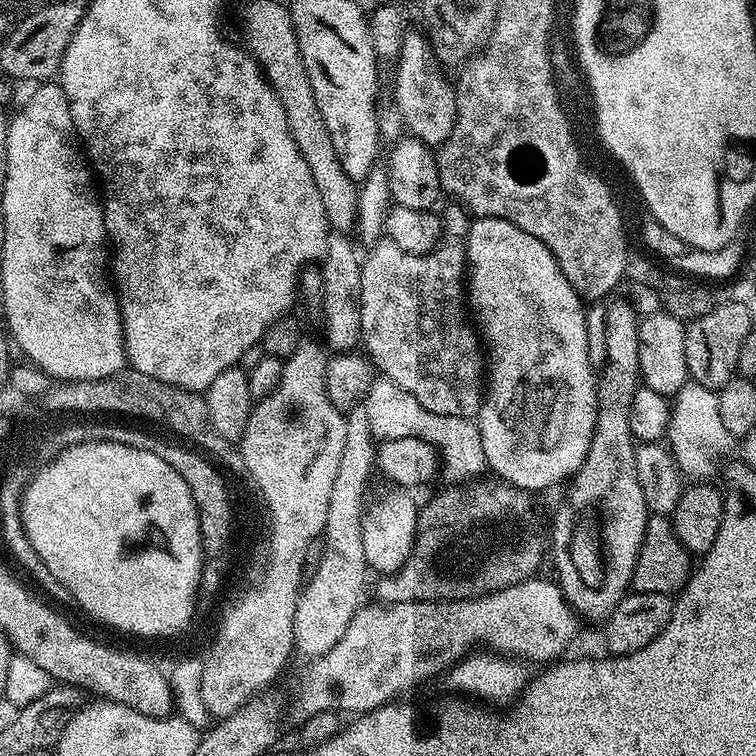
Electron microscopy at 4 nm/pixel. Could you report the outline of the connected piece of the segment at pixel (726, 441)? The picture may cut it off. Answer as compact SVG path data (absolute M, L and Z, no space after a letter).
M689 382L677 392L671 405L671 416L666 435L666 444L672 453L679 471L689 481L704 482L709 479L708 471L719 456L731 450L734 437L726 430L720 417L720 397L711 388Z

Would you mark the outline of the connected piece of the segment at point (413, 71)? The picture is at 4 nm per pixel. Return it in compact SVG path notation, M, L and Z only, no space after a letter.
M409 31L404 37L396 67L396 108L409 128L411 135L427 144L429 148L439 149L441 144L452 139L456 125L456 90L453 81L448 81L440 71L442 65L423 31Z

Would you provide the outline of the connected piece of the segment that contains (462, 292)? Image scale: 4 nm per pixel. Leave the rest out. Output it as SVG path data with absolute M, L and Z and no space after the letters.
M447 240L425 256L410 254L391 242L375 245L372 251L376 252L370 253L363 261L360 335L363 351L375 361L379 371L402 386L402 390L414 394L426 410L434 410L434 414L472 418L479 413L486 391L486 356L466 307L465 245L461 241L459 244L456 240Z

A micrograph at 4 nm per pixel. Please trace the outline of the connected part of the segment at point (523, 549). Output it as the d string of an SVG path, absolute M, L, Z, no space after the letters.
M488 478L483 482L472 482L467 486L448 486L445 492L440 492L428 505L419 509L419 524L417 526L416 541L413 550L404 567L392 575L385 575L376 588L375 599L385 604L408 603L411 600L425 600L430 603L445 602L447 600L474 600L479 596L490 596L495 592L506 590L510 586L518 586L523 580L533 579L540 568L540 563L546 560L546 536L540 533L540 516L532 505L533 497L522 488L515 488L513 484L497 482Z

